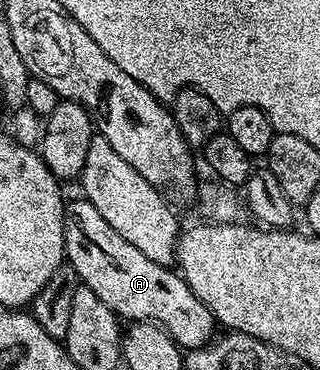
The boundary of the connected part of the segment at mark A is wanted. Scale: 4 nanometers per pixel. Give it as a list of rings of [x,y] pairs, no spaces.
[[[86,198],[78,199],[68,199],[63,205],[63,250],[66,263],[77,280],[79,276],[78,283],[93,290],[93,294],[97,294],[116,316],[128,316],[131,322],[158,324],[174,338],[180,349],[204,348],[216,339],[215,316],[209,306],[189,290],[178,271],[153,262],[153,258],[145,258],[141,250],[125,242],[125,238],[97,214]]]

